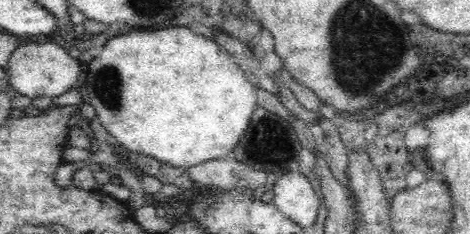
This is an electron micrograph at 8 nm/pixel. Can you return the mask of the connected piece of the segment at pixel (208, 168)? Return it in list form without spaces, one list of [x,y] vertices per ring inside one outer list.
[[[221,158],[189,167],[186,170],[189,177],[198,185],[217,186],[223,190],[233,190],[239,187],[257,190],[265,185],[266,173],[257,170],[237,159]]]

